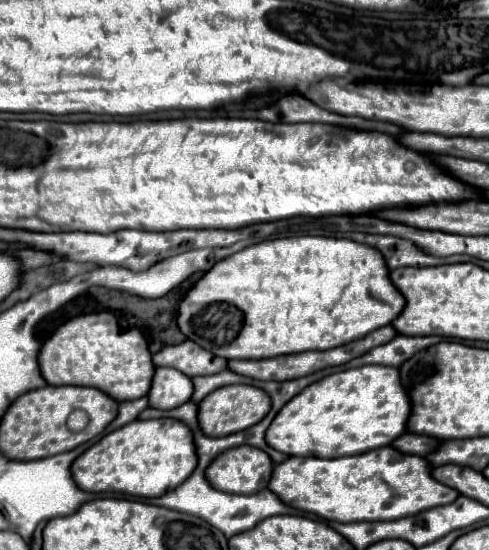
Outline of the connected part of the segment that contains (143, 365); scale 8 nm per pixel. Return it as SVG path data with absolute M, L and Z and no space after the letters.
M113 312L85 314L65 322L43 344L39 352L39 366L47 384L95 386L117 402L147 396L151 388L151 376L155 374L151 352L141 330L123 330L117 324Z

